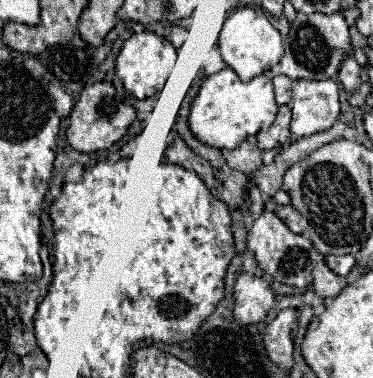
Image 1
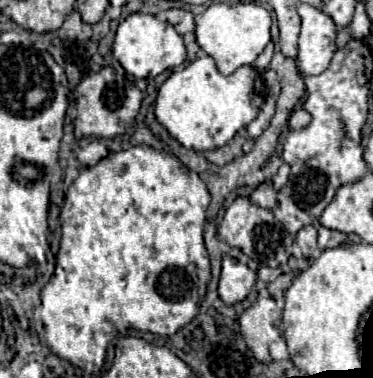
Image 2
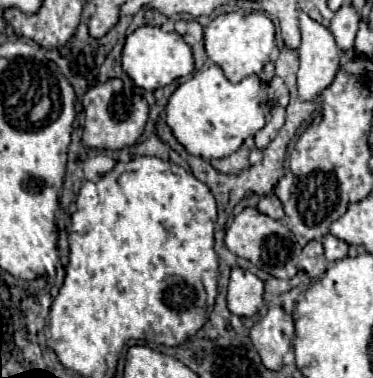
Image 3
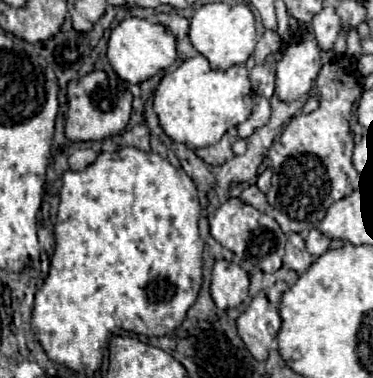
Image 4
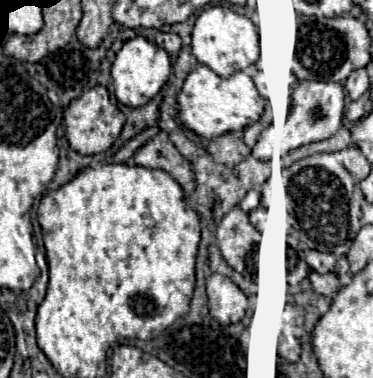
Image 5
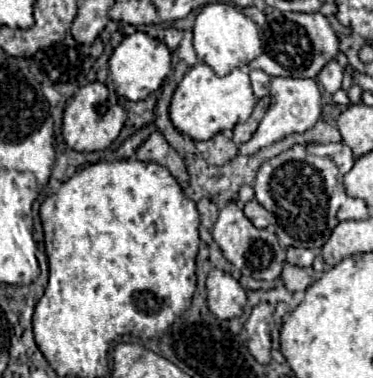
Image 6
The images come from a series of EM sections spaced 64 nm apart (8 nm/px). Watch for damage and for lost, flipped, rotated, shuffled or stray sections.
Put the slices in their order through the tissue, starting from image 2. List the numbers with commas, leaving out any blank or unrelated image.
2, 3, 4, 1, 6, 5

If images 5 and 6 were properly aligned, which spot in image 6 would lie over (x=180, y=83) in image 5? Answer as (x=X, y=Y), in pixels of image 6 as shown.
(x=179, y=81)

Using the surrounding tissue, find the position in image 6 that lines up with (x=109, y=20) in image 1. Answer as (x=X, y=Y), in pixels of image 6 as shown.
(x=101, y=19)

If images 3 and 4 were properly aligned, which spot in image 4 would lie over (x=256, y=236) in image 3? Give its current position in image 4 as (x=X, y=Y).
(x=241, y=226)

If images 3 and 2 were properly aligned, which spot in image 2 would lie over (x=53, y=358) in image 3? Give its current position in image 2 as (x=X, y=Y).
(x=43, y=347)

